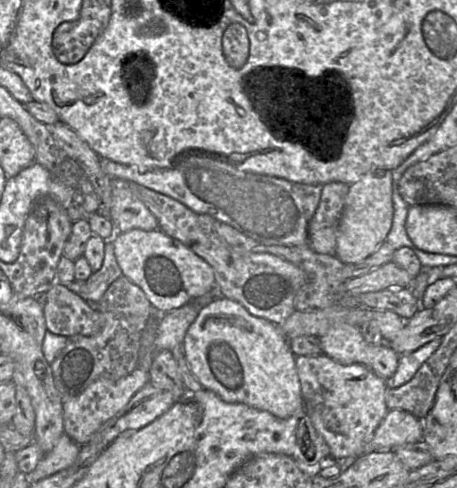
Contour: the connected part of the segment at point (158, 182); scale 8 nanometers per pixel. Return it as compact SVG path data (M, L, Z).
M100 158L103 171L112 179L131 181L158 193L167 195L190 210L208 214L215 220L228 224L264 245L308 246L308 226L319 205L322 186L291 182L269 175L239 170L226 161L215 158L192 158L180 161L173 167L142 172L136 166L125 165L106 158Z

